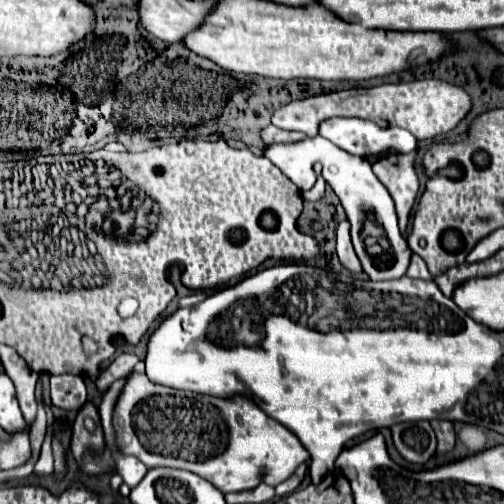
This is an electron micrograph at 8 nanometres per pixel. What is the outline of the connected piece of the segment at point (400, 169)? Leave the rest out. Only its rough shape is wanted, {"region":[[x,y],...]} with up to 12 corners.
{"region":[[414,152],[380,157],[372,170],[396,204],[400,230],[419,191]]}

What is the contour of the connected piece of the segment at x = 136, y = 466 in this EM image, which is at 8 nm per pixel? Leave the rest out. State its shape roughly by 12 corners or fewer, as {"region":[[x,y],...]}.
{"region":[[122,458],[118,474],[130,488],[136,488],[148,468],[136,458]]}

